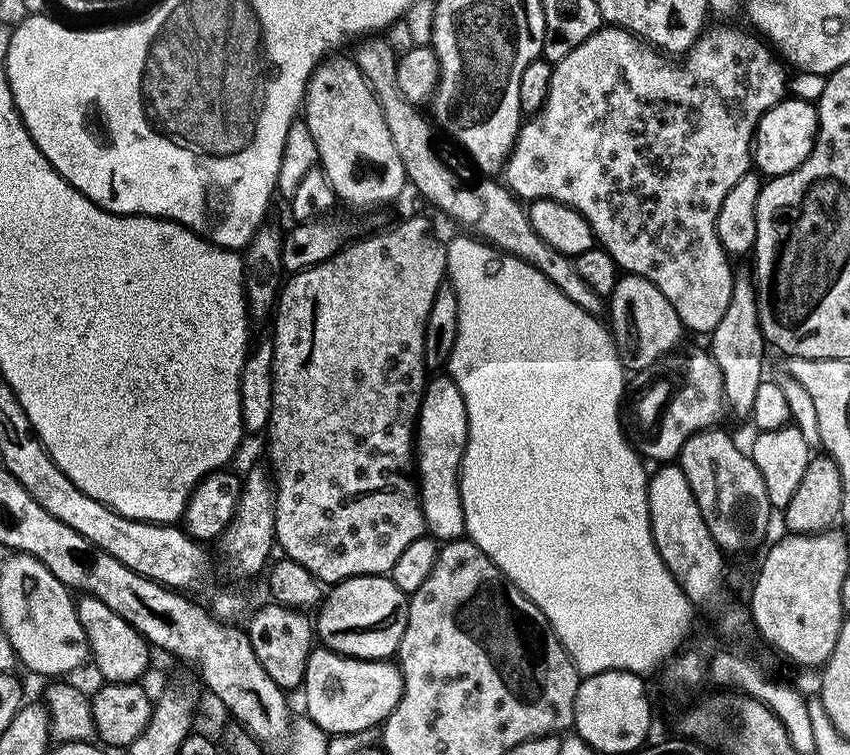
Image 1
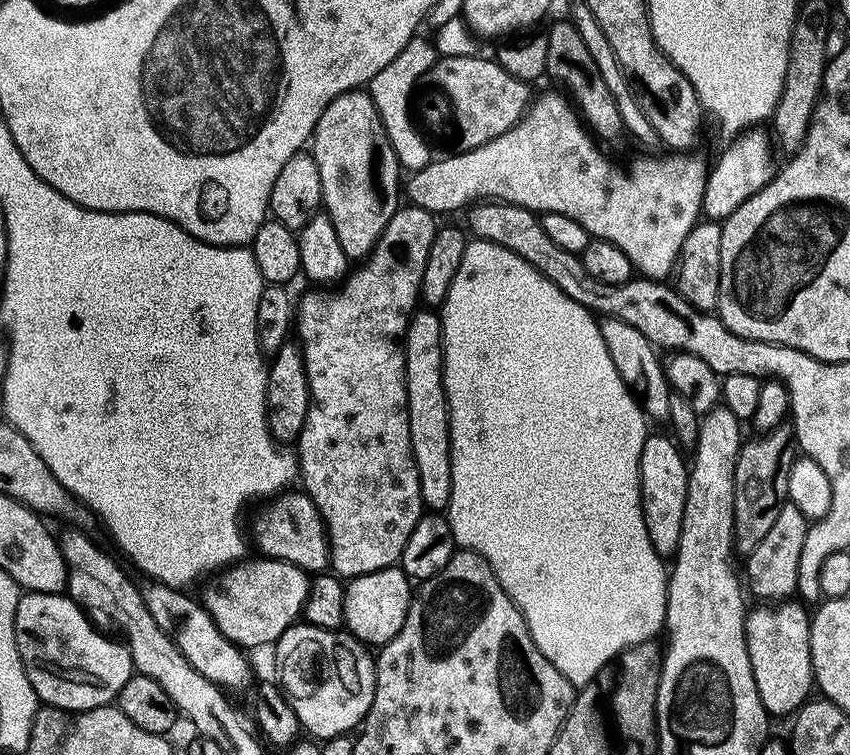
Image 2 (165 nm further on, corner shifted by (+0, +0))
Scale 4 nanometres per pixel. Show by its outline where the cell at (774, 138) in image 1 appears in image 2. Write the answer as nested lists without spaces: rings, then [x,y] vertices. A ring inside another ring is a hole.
[[[749,130],[733,139],[732,144],[714,164],[708,176],[704,216],[712,222],[723,222],[732,217],[741,206],[750,202],[774,178],[772,172],[772,148],[774,140],[767,131]]]

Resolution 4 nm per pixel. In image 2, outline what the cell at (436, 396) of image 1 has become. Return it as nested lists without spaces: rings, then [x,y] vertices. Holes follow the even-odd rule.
[[[420,310],[412,317],[408,334],[404,337],[404,356],[408,375],[408,409],[410,410],[410,438],[414,442],[414,458],[422,482],[425,509],[432,514],[447,513],[454,490],[452,481],[452,423],[448,409],[448,395],[444,385],[444,322],[435,311]]]

